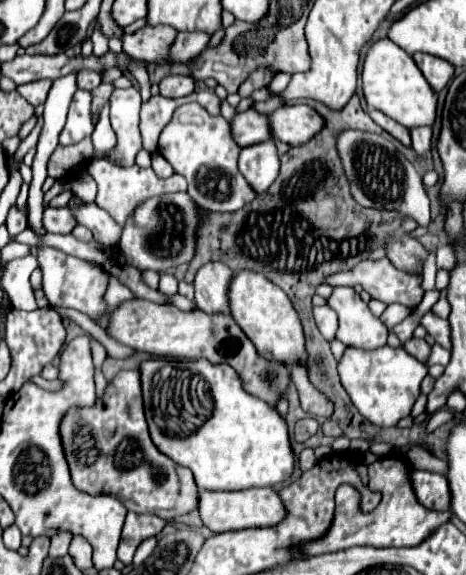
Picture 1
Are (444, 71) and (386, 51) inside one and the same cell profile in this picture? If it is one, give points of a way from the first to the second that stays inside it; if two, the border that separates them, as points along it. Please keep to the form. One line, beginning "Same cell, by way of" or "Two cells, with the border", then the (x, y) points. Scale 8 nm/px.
Two cells, with the border (412, 56), (416, 65), (418, 65), (418, 69), (424, 75), (425, 80), (428, 81), (430, 87), (437, 94)

